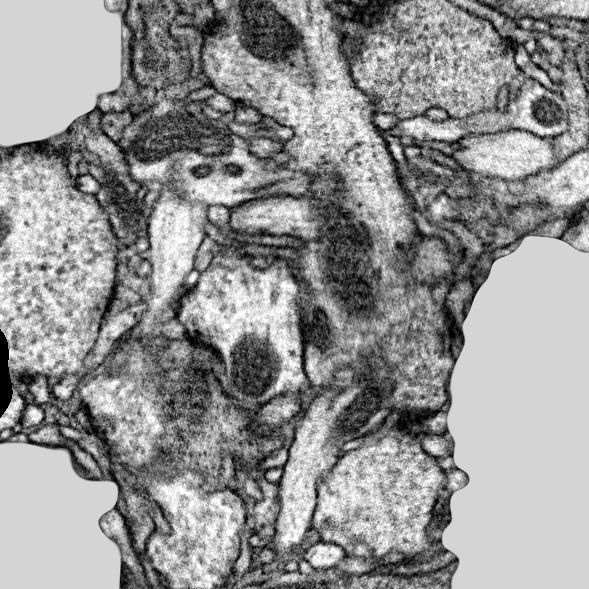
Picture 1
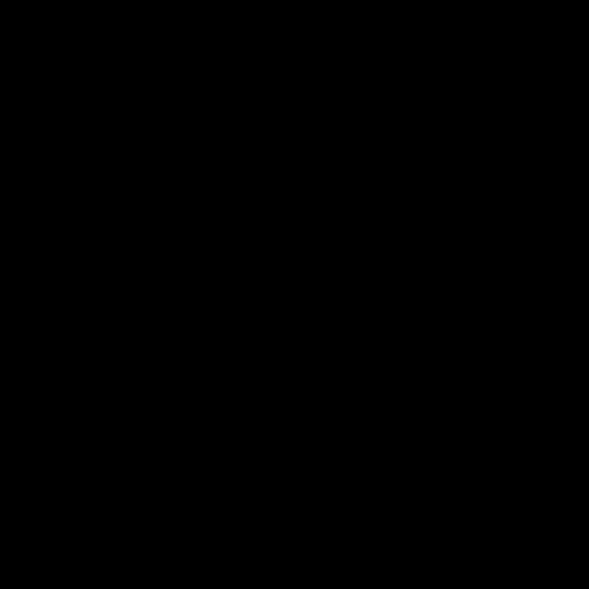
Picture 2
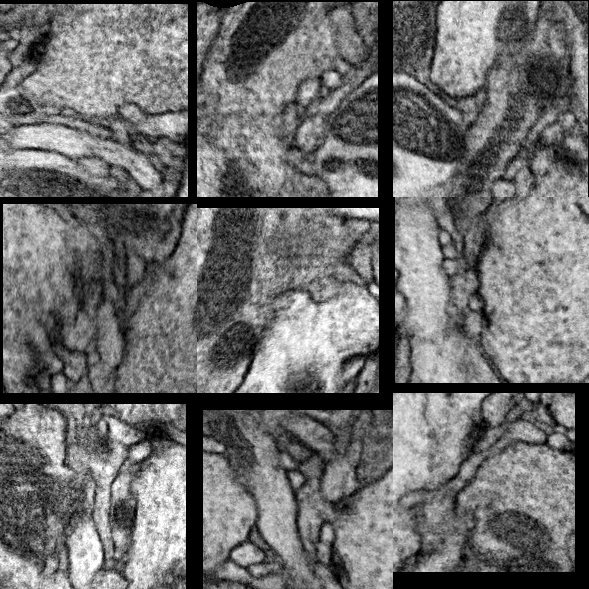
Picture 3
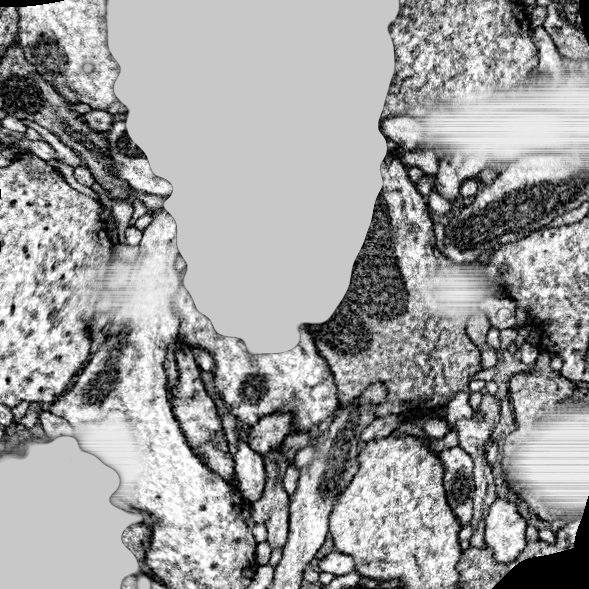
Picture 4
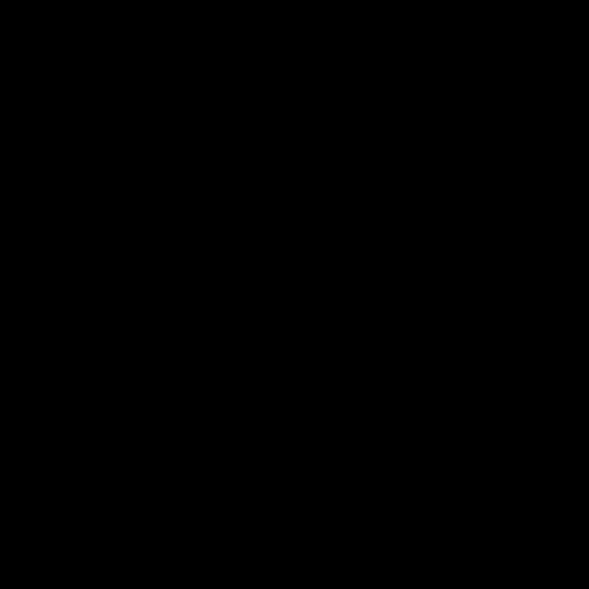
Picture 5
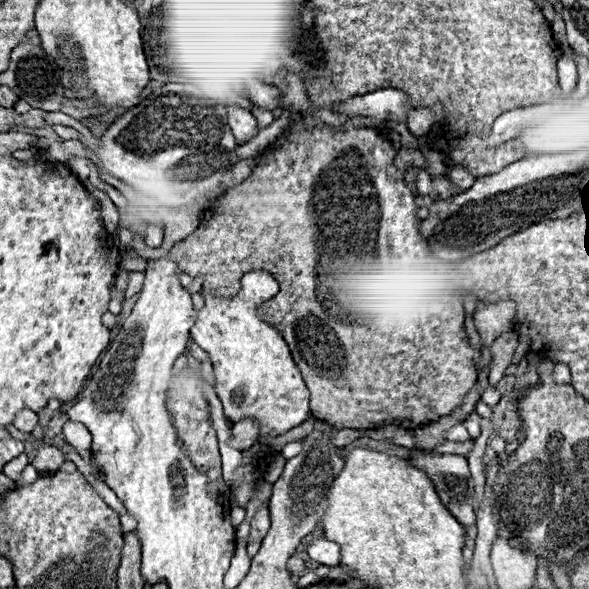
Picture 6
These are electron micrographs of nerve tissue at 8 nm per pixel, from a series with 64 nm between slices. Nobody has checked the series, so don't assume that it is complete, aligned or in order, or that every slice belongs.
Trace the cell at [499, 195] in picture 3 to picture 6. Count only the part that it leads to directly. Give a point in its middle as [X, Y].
[79, 167]

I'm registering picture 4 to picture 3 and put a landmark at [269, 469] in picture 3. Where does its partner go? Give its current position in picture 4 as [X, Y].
[315, 467]

